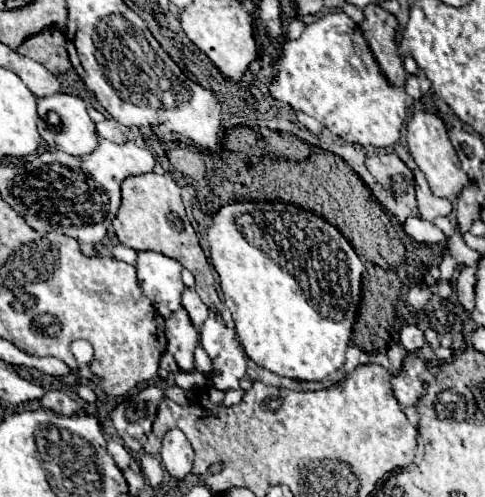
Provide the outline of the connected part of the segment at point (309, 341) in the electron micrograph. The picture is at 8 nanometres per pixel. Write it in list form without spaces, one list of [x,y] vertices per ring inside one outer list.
[[[243,201],[223,205],[207,227],[211,263],[219,273],[225,307],[231,311],[235,331],[251,361],[281,377],[321,381],[345,363],[345,349],[361,301],[361,275],[365,271],[351,243],[323,217],[283,201]]]

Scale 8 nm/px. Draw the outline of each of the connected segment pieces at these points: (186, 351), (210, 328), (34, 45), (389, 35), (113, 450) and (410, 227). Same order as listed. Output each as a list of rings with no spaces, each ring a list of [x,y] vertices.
[[[179,309],[165,321],[167,351],[173,353],[179,369],[193,369],[193,349],[199,345],[195,327],[185,309]]]
[[[211,315],[201,327],[201,347],[213,361],[213,385],[219,391],[239,389],[239,379],[247,371],[247,357],[229,329],[217,315]]]
[[[49,27],[47,31],[29,35],[17,47],[17,53],[31,57],[33,61],[37,61],[45,69],[49,69],[53,75],[59,75],[71,67],[65,45],[67,45],[67,41],[65,41],[63,31],[59,31],[59,27]]]
[[[367,5],[363,13],[365,19],[359,23],[359,29],[363,31],[363,37],[367,39],[367,45],[379,69],[389,83],[403,87],[407,73],[397,53],[397,19],[391,13],[383,11],[379,5]]]
[[[109,441],[107,443],[107,451],[109,451],[109,455],[115,459],[115,463],[117,463],[117,467],[121,469],[121,471],[125,471],[127,467],[129,467],[129,461],[131,461],[131,455],[129,455],[129,451],[121,445],[121,443],[117,443],[117,441]]]
[[[407,217],[403,223],[403,231],[417,243],[443,243],[445,241],[445,235],[441,233],[441,229],[437,229],[431,221],[425,221],[421,217]]]

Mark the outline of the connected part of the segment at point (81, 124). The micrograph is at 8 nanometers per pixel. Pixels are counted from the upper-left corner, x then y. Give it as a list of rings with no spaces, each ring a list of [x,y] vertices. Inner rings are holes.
[[[57,93],[51,97],[39,99],[37,105],[39,105],[39,133],[51,149],[65,151],[75,157],[81,157],[81,155],[95,151],[95,147],[99,143],[97,133],[95,133],[95,123],[87,115],[87,107],[79,97]]]

